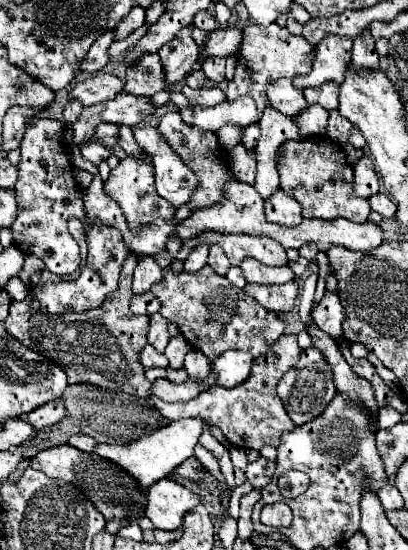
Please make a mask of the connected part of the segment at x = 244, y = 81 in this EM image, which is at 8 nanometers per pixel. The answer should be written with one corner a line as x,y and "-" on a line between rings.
277,23
269,27
261,25
247,25
243,29
243,47
241,47
241,59
237,63
233,79
229,82
225,92
228,101
233,102
241,96
249,96
255,99
257,109
263,111
269,105
266,86
269,81
281,79
281,77
295,77
295,75
307,75
311,71
315,57
315,47
309,45
301,35
291,35
287,27
281,27

